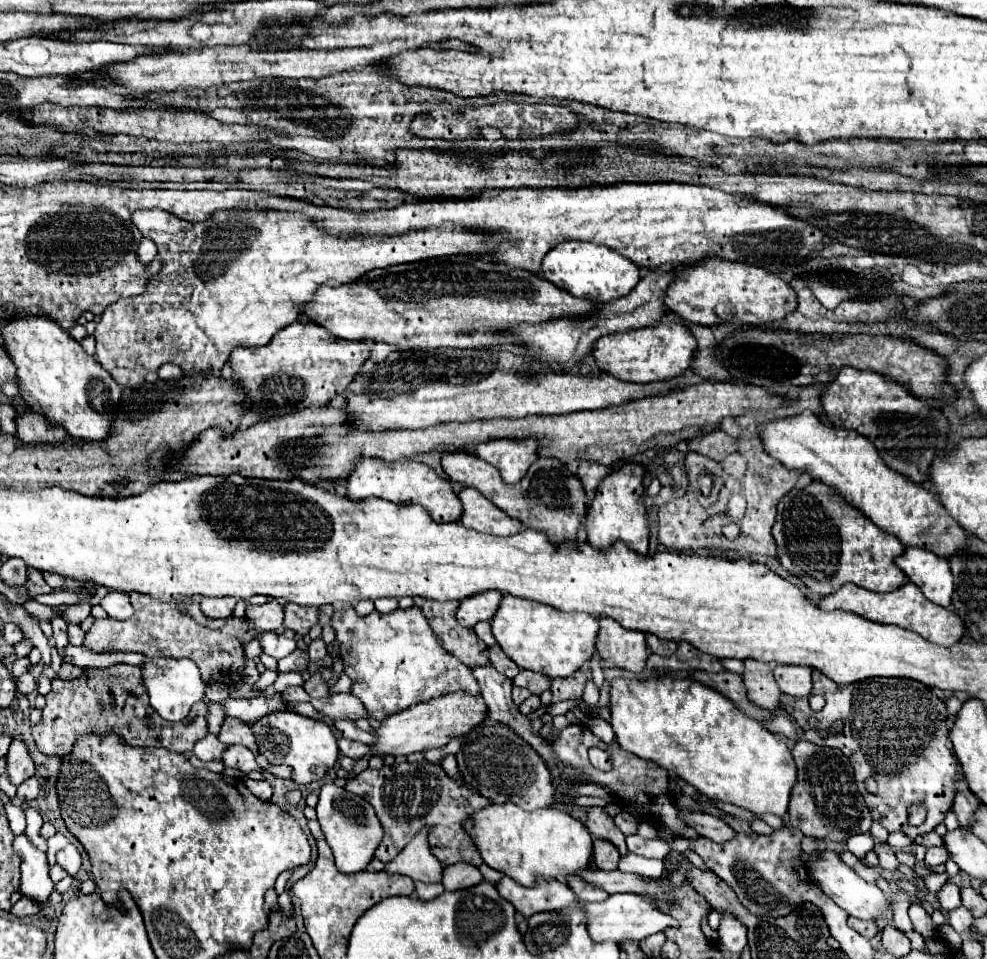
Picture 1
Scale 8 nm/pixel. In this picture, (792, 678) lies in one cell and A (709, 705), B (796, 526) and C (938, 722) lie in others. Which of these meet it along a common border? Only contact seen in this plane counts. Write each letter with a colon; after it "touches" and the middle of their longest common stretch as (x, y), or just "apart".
A: apart
B: apart
C: touches (795, 696)

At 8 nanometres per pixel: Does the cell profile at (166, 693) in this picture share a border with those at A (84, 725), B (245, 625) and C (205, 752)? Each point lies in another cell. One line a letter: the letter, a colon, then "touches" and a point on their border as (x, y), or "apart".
A: touches (155, 709)
B: touches (182, 658)
C: apart

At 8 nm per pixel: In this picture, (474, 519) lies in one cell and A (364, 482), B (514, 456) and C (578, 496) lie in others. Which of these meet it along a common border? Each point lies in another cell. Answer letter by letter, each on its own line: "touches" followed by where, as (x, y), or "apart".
A: touches (462, 505)
B: apart
C: touches (495, 505)

